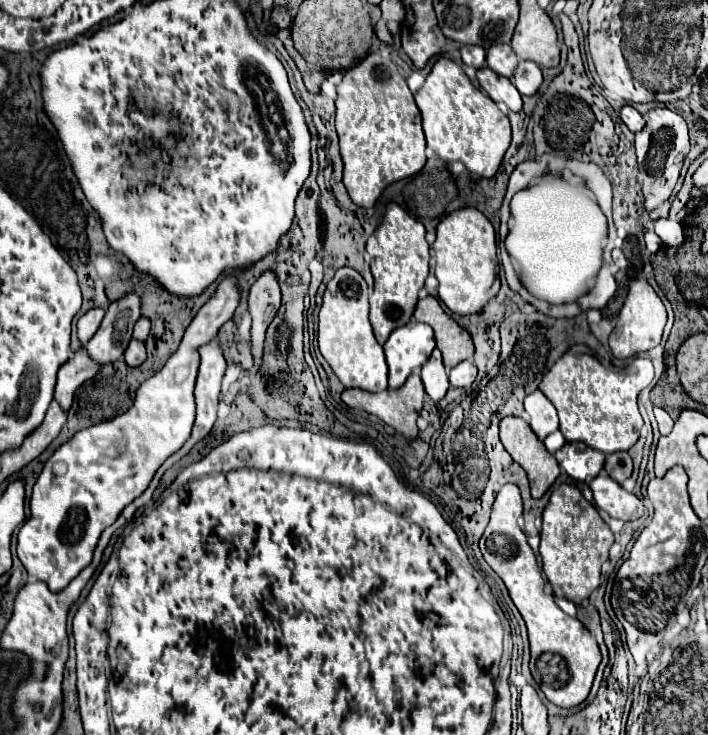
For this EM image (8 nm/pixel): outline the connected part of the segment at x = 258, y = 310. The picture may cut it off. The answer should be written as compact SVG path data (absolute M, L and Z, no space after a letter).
M266 269L256 283L252 285L248 293L248 307L252 315L252 355L254 365L260 365L262 361L262 345L264 345L264 333L274 319L278 307L280 307L280 285L278 275L272 269Z

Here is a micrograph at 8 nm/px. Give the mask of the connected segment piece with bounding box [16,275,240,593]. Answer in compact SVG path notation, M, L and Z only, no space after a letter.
M226 275L218 283L214 295L196 313L194 321L184 333L178 351L168 359L162 371L158 371L154 377L150 377L140 385L140 389L136 391L134 405L126 413L110 421L102 421L98 425L78 431L46 461L40 477L34 483L34 491L30 499L32 515L30 519L24 521L24 525L18 531L18 547L16 547L18 559L22 561L30 577L44 581L54 593L62 591L84 567L90 565L100 533L118 519L118 515L126 505L130 505L136 497L140 497L148 489L158 467L184 445L184 441L190 437L194 411L196 411L194 405L194 383L198 373L196 349L218 335L218 329L228 319L232 319L238 303L240 303L240 283L236 275Z

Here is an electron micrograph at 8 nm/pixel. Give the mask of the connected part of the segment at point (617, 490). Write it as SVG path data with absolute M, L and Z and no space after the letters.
M604 473L592 479L590 489L594 493L596 507L606 511L610 517L616 517L622 521L634 521L644 515L644 503L634 493L628 493Z

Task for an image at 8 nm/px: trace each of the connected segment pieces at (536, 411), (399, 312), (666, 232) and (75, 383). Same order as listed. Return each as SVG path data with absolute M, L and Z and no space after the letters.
M538 389L524 399L524 409L530 415L530 427L540 441L558 429L558 415L554 405Z
M390 203L384 215L384 221L370 235L366 251L372 257L370 269L374 275L374 293L370 295L370 323L380 345L386 343L388 335L406 325L416 309L418 291L424 287L428 277L428 241L424 225L408 215L400 205Z
M658 219L654 221L654 231L668 247L678 247L684 241L684 229L680 223L670 219Z
M82 345L78 351L74 351L74 355L70 357L70 361L66 361L60 369L58 369L58 383L56 383L56 393L54 399L58 399L58 403L62 405L62 409L70 409L72 401L74 401L74 393L76 389L92 379L98 371L102 369L100 363L96 363L88 351L86 345Z

